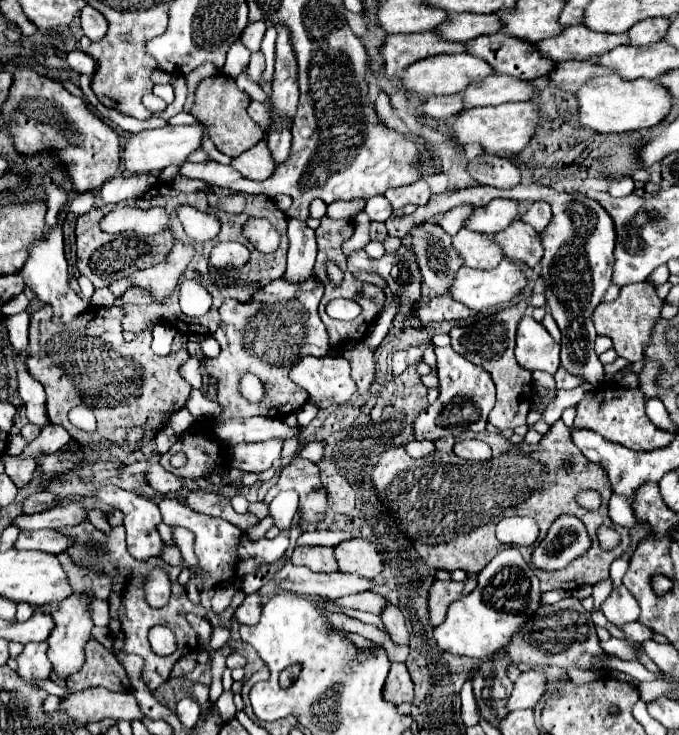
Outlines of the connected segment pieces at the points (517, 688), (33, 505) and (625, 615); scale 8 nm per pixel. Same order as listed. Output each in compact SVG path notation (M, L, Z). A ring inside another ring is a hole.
M536 672L520 674L518 682L514 682L514 690L506 700L506 710L520 710L520 708L534 708L540 696L546 690L546 676Z
M36 492L36 494L32 494L32 496L28 496L26 500L24 500L24 504L22 504L22 512L24 514L34 514L34 512L44 512L46 508L50 508L50 506L54 506L54 502L56 502L56 496L52 494L52 492Z
M618 586L616 590L612 590L600 610L616 626L634 622L634 620L638 620L638 614L640 614L640 606L634 600L634 596L630 596L630 590L626 586Z

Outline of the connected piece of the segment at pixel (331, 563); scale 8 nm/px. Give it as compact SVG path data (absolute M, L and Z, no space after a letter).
M296 546L292 552L296 566L306 566L312 572L336 572L336 560L332 548L326 546Z

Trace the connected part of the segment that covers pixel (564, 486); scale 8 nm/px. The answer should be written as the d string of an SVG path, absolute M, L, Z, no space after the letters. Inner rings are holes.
M558 420L548 432L548 446L530 448L526 444L510 444L496 434L492 458L486 462L462 460L452 452L454 436L436 442L434 454L424 458L410 458L402 448L386 450L378 464L372 466L370 484L380 496L382 504L390 508L392 516L400 522L400 530L410 538L416 554L424 560L426 568L438 570L464 570L466 574L478 574L488 560L502 548L494 536L494 526L506 516L530 516L538 522L540 538L544 538L548 526L560 514L578 516L592 538L592 548L566 568L556 572L538 570L540 592L548 590L576 590L582 584L596 584L608 578L608 570L614 558L628 546L628 530L618 530L622 536L614 550L602 550L598 542L600 526L614 526L608 518L610 482L604 470L590 464L578 446L572 442L572 434L562 420ZM594 488L602 494L602 506L596 512L588 512L574 502L576 492Z

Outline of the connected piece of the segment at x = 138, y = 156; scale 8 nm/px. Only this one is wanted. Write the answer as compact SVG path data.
M194 124L194 126L164 126L164 128L156 128L156 130L142 130L138 134L130 134L126 144L124 144L124 162L122 162L120 168L124 172L130 172L130 174L140 174L140 172L158 174L166 166L182 164L190 152L198 150L202 134L204 134L202 124Z

